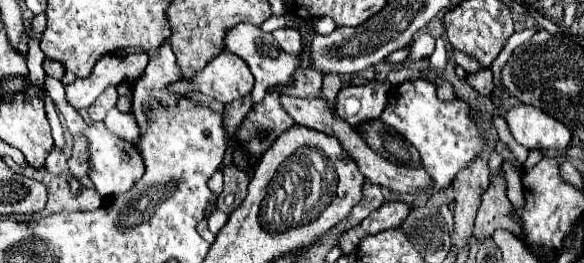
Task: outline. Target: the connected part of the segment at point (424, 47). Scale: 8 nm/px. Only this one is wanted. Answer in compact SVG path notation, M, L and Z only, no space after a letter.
M421 35L421 37L417 37L411 43L411 47L409 47L409 59L413 59L413 61L427 59L427 57L431 57L433 49L435 49L435 39L431 35Z

